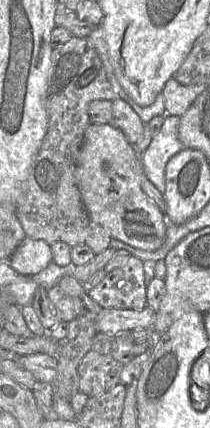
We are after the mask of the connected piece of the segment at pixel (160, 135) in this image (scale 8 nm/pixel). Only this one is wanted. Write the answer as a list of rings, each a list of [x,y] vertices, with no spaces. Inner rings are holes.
[[[164,116],[160,131],[153,135],[148,148],[141,154],[146,177],[160,191],[165,192],[165,169],[168,161],[185,147],[178,138],[179,116]]]

